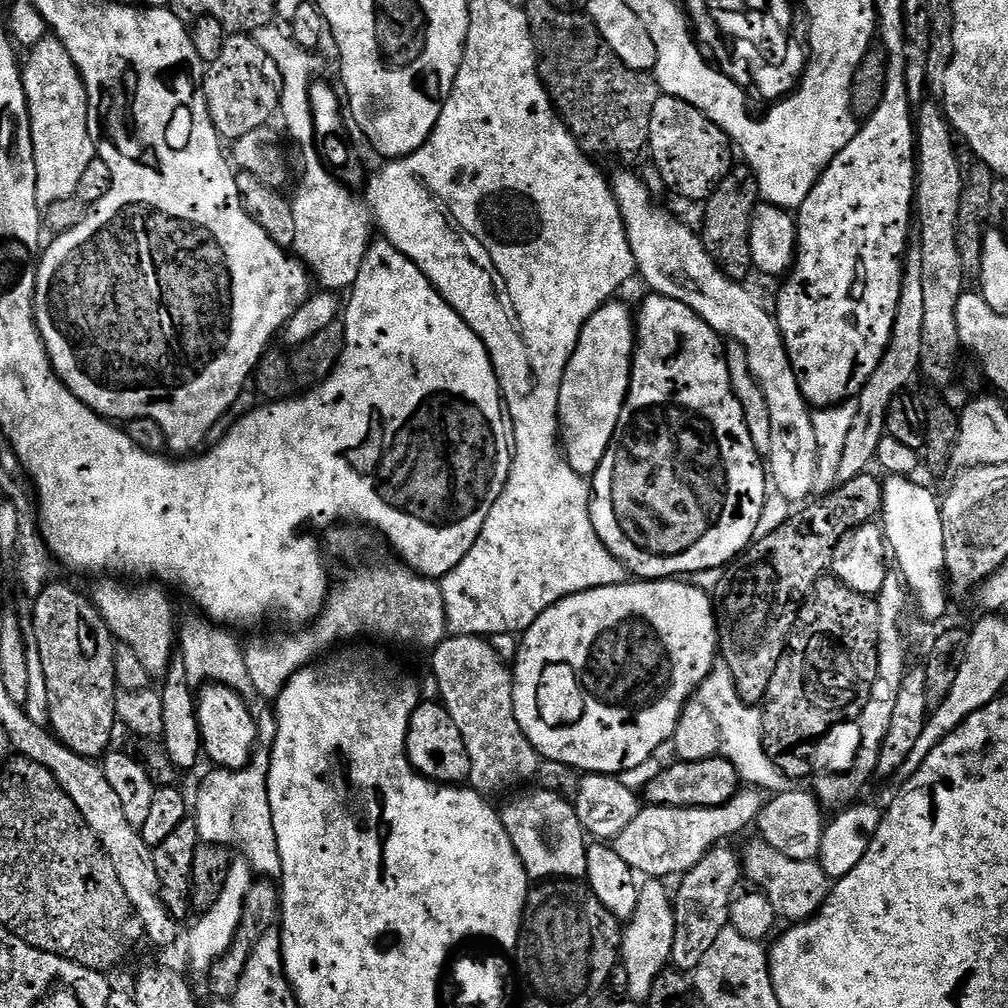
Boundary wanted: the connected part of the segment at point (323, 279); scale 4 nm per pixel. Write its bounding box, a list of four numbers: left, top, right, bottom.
[291,150,370,294]

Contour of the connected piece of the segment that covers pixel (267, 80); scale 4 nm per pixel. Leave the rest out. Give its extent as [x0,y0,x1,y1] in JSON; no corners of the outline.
[204,34,280,142]

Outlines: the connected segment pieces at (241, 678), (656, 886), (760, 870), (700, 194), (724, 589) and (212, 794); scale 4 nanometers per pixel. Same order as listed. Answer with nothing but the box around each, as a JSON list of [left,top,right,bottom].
[[178,614,252,694],[620,878,676,1002],[742,839,833,922],[647,94,734,201],[714,474,884,705],[194,713,282,878]]

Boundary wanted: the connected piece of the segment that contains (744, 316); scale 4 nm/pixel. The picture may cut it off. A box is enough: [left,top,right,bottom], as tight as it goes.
[610,172,818,501]

